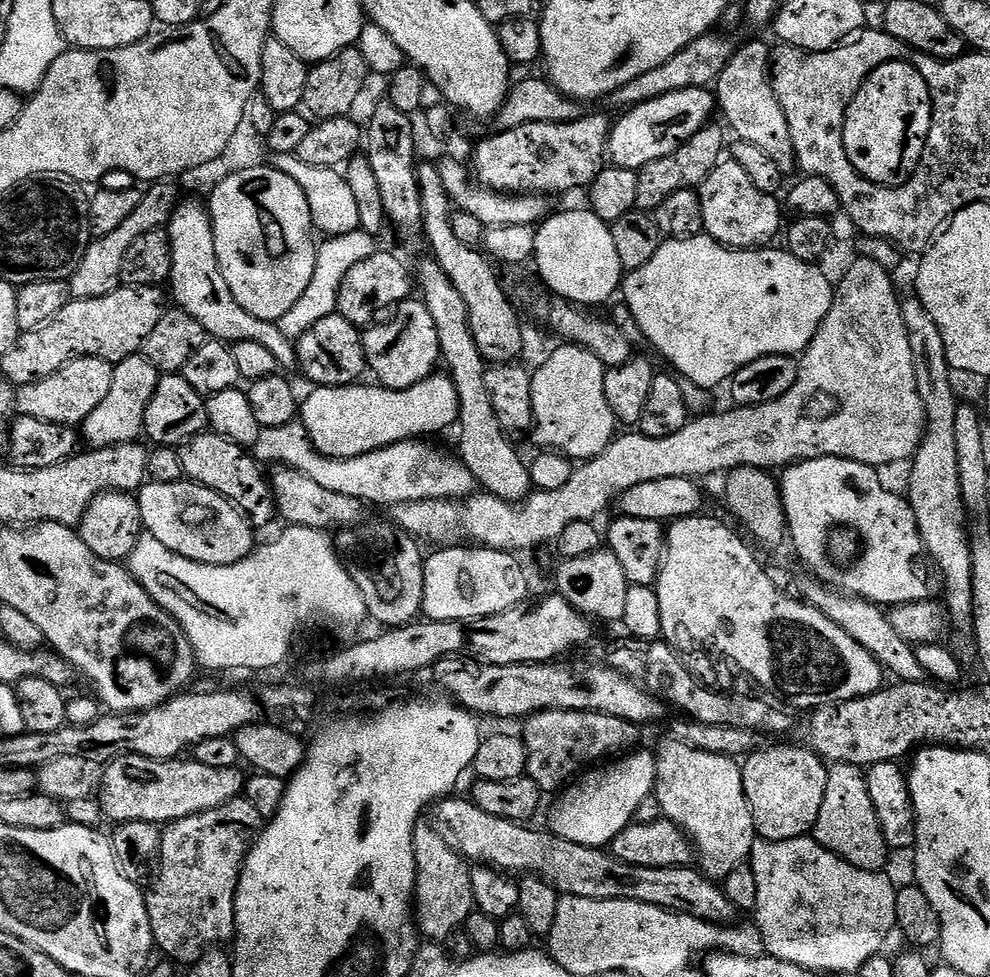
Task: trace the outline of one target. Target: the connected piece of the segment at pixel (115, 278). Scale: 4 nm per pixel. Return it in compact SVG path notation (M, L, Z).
M156 182L151 185L152 189L144 192L142 202L138 202L128 217L110 234L98 236L88 245L82 262L78 262L78 270L67 281L69 293L77 300L86 298L102 298L114 290L122 287L120 275L122 274L122 261L126 258L126 250L134 243L134 238L142 238L142 234L150 234L150 230L164 228L168 219L174 214L176 205L182 199L182 193L175 188L172 182Z

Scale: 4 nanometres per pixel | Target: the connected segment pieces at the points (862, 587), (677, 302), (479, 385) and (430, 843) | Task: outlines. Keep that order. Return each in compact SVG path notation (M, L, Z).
M833 456L787 465L782 472L784 477L781 475L778 483L788 519L790 544L792 540L801 562L812 571L815 579L837 592L843 592L845 596L857 596L881 606L927 600L933 595L933 573L930 571L930 557L920 537L916 515L903 495L895 496L890 489L884 488L876 472L879 471L873 465Z
M707 234L685 240L665 239L646 266L625 275L622 297L641 334L677 368L675 371L685 380L715 390L723 380L731 381L742 366L758 358L803 354L826 314L830 314L833 281L828 281L820 266L802 262L783 247L776 247L726 248Z
M425 258L420 264L418 288L419 291L420 288L424 291L422 293L424 305L426 310L430 310L430 318L434 318L434 326L438 326L438 342L440 343L443 367L448 367L445 368L447 375L451 376L454 386L458 390L458 402L460 403L460 419L458 421L458 429L460 428L460 453L458 453L458 459L461 464L467 466L477 485L483 491L488 492L491 496L502 498L511 504L518 504L532 495L534 491L532 479L528 473L529 465L526 460L523 460L516 453L516 448L512 445L515 443L513 443L507 433L504 433L502 426L498 426L498 418L494 414L494 402L490 402L490 390L486 390L486 370L489 365L478 350L478 342L474 342L474 334L468 325L466 302L462 302L462 298L458 295L458 290L454 290L450 278L446 278L446 274L442 274L442 266L438 266L438 262L431 258Z
M417 823L412 845L416 855L416 890L414 893L414 919L419 935L428 942L443 942L454 930L463 928L468 915L474 911L472 898L472 868L456 851L451 839L439 827Z

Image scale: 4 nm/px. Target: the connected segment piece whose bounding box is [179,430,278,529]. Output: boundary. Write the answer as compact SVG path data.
M205 430L183 445L179 453L182 458L182 470L191 483L201 484L203 488L209 488L219 496L226 497L257 529L264 528L272 519L277 519L276 500L272 496L269 477L249 449L222 438L214 431Z

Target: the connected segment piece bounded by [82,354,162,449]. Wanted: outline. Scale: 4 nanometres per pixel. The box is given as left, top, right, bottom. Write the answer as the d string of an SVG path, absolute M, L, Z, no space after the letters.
M142 354L126 358L112 369L110 390L106 399L94 409L82 425L82 440L89 449L109 448L123 444L135 444L141 439L146 418L146 406L154 398L154 390L161 372Z

